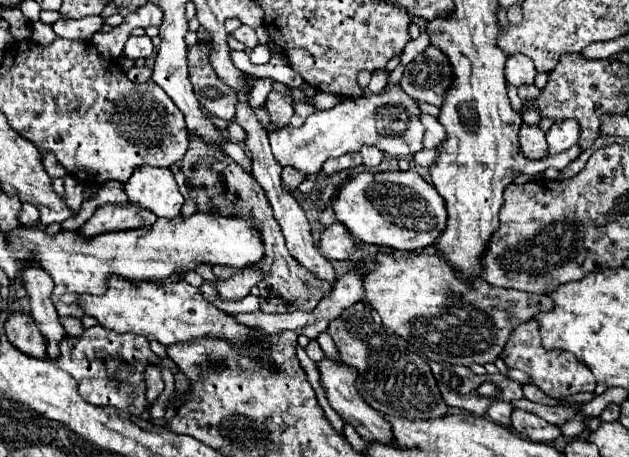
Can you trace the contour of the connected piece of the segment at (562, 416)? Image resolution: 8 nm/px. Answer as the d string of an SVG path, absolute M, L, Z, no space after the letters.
M520 399L516 401L516 405L512 405L514 409L524 409L524 411L530 411L542 419L546 419L548 423L552 425L560 425L560 423L566 423L568 419L572 419L580 405L572 405L572 407L546 407L546 405L540 405L540 403L532 403L528 399Z

